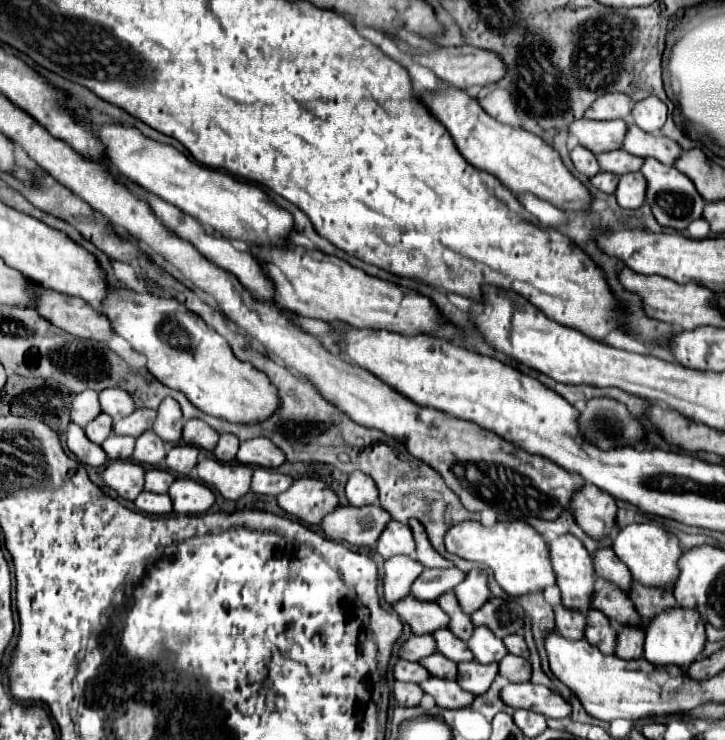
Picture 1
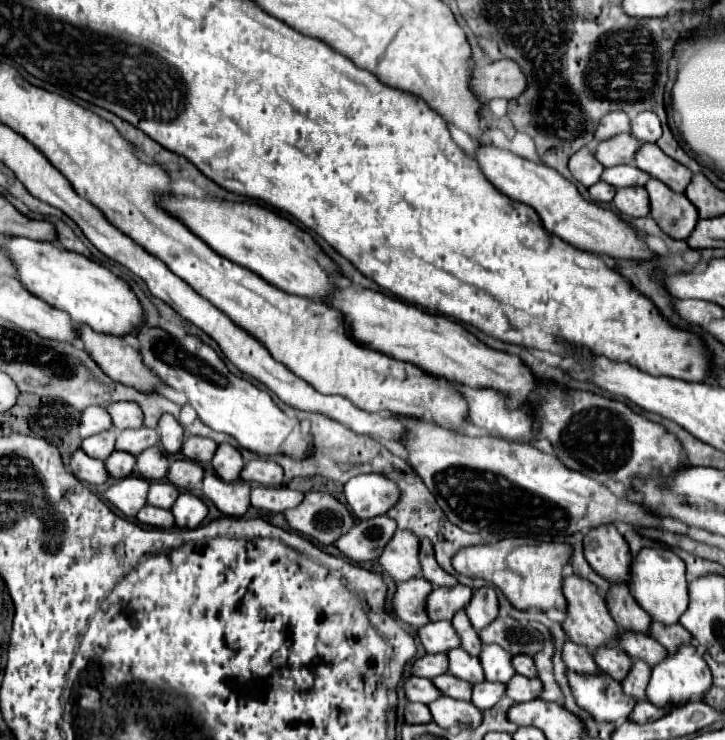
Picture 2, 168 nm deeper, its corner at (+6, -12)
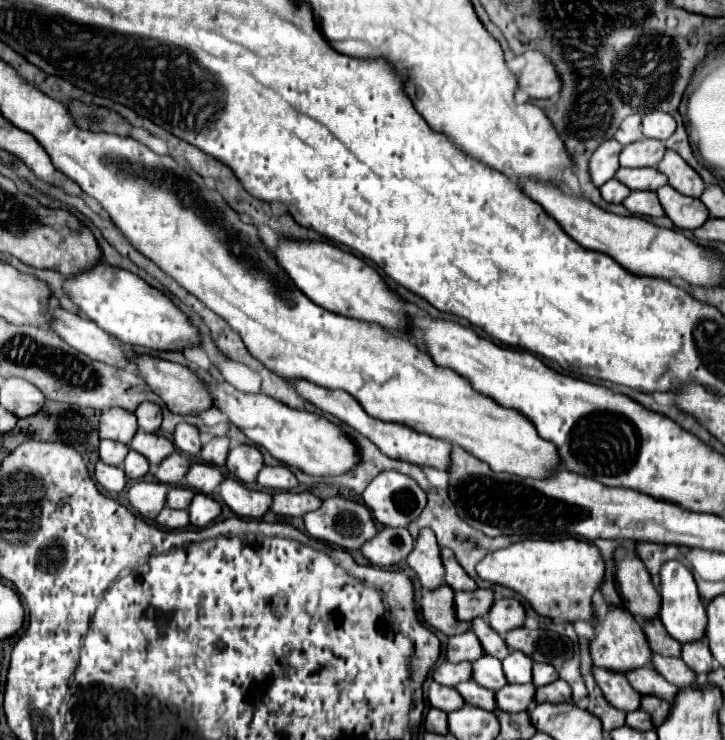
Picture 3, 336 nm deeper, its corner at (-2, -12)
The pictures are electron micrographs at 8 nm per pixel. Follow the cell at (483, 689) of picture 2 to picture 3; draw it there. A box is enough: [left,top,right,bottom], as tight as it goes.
[496,684,534,712]

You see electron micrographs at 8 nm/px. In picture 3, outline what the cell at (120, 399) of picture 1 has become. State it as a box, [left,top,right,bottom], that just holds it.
[136,402,162,432]

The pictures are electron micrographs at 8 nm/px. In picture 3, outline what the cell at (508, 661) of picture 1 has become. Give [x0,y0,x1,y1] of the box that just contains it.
[536,680,570,702]

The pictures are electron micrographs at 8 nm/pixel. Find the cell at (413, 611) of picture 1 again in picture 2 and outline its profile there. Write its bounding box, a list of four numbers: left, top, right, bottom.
[418,622,460,654]

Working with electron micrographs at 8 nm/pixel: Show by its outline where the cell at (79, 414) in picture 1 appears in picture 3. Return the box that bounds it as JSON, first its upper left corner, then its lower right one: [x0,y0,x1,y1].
[98,408,138,444]

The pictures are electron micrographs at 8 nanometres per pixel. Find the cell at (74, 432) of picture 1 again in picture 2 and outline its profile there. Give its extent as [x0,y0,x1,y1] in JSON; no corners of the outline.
[70,450,110,486]

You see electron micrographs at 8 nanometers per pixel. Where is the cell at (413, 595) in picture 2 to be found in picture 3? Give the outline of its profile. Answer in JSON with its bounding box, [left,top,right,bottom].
[420,584,470,636]

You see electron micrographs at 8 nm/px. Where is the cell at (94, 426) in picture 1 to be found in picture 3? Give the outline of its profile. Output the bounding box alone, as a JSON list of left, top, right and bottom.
[100,440,128,466]

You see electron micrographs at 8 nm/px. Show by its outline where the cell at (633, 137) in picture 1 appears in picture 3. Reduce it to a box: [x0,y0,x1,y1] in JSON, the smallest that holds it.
[656,150,706,198]

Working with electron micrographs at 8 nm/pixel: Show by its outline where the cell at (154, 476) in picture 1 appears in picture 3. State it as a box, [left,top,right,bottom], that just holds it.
[166,486,194,508]

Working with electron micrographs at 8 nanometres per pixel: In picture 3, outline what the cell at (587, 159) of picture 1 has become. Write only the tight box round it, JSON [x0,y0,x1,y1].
[588,140,622,186]

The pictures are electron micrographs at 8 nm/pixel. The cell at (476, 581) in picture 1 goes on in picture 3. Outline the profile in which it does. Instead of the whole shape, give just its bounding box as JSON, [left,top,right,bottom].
[486,598,524,634]

